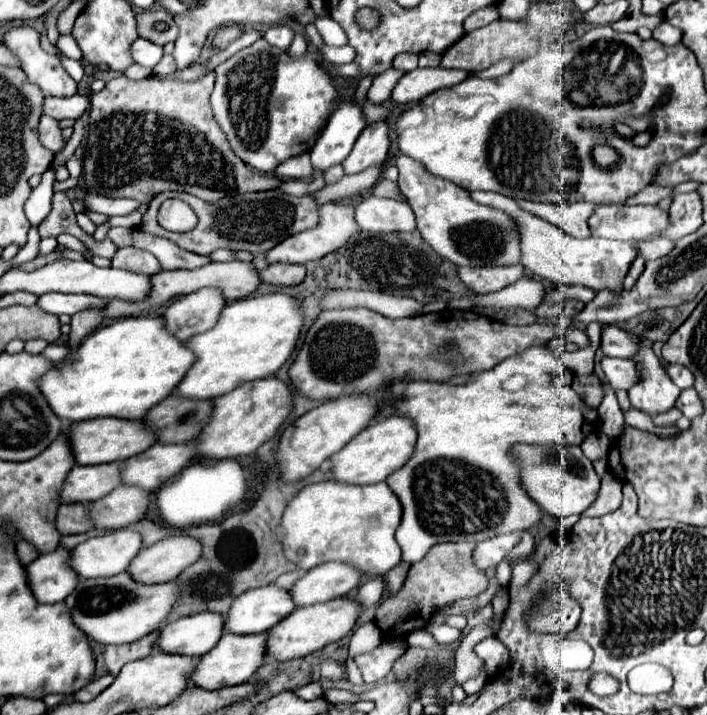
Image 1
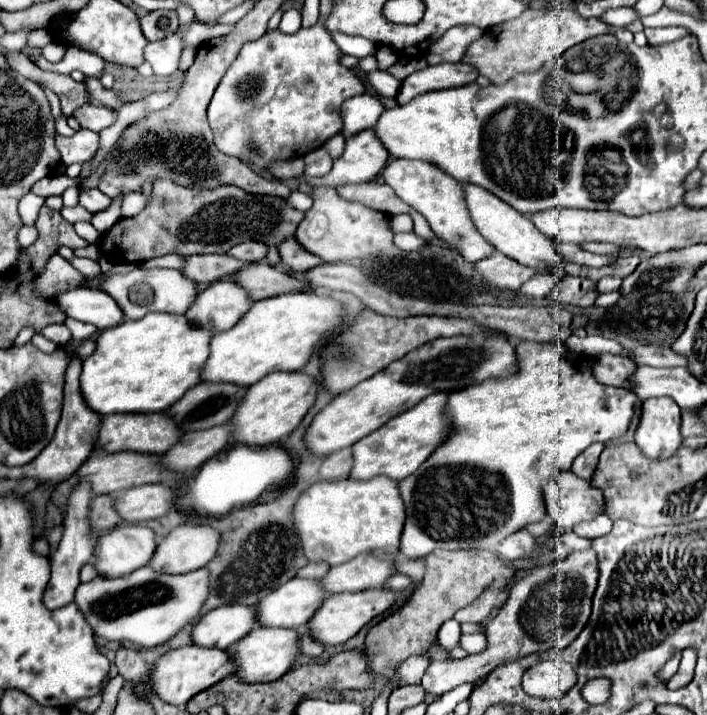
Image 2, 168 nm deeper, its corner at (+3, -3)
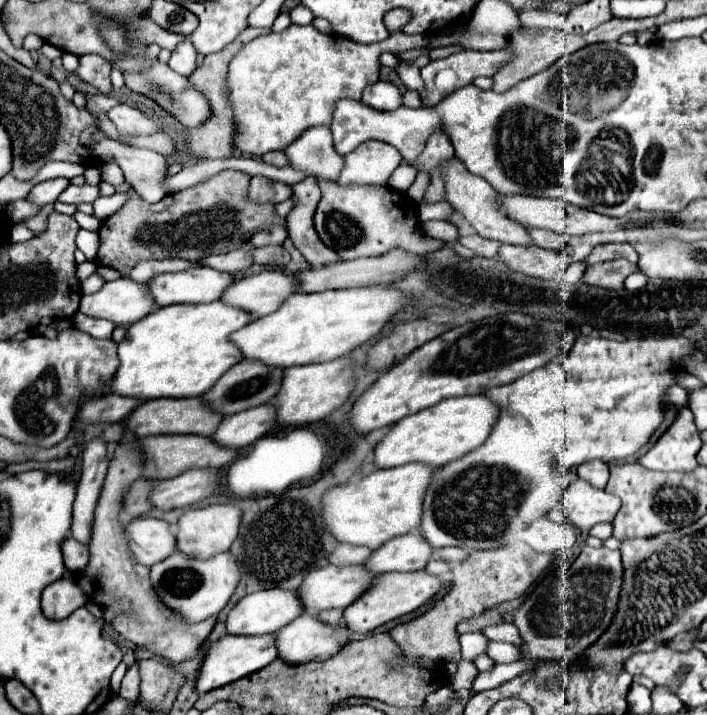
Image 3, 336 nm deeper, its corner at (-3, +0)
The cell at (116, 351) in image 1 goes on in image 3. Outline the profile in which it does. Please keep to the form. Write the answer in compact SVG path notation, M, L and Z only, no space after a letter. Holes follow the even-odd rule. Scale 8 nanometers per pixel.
M224 301L158 307L146 319L130 325L126 339L118 345L120 367L110 383L112 393L138 399L204 395L230 365L244 359L230 341L230 333L246 327L252 319L250 313Z

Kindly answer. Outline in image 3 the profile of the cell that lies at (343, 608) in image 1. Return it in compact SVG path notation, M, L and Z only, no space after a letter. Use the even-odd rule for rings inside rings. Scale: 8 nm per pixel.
M424 569L410 573L384 573L374 581L368 593L364 593L358 601L354 601L354 605L344 609L344 623L352 633L370 633L388 621L394 621L420 609L442 589L444 589L442 579L426 573Z

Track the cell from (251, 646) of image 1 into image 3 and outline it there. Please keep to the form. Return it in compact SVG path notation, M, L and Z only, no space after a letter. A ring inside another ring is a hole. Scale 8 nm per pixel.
M304 613L294 619L286 629L276 633L276 645L280 659L302 663L302 661L326 661L336 655L350 641L350 631L344 623L332 627L322 623L316 615Z

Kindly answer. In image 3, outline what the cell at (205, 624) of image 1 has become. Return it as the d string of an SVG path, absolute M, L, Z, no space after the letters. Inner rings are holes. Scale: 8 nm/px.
M264 589L246 595L236 603L236 607L228 615L228 633L234 635L264 635L282 629L284 625L292 623L296 617L304 613L302 599L294 589Z

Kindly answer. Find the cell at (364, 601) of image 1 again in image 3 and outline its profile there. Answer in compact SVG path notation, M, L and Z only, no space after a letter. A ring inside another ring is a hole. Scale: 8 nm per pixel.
M432 559L428 565L426 565L426 571L428 573L434 573L434 575L444 575L450 571L450 563L442 561L442 559Z

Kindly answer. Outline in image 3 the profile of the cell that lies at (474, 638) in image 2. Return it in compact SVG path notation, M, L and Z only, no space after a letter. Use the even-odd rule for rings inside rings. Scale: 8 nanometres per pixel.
M490 641L488 643L488 657L494 663L514 663L514 661L522 659L522 651L516 645L510 645L510 643Z

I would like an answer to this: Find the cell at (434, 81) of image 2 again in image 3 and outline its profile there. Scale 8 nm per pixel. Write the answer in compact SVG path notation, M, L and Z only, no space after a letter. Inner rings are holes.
M502 49L502 51L460 51L460 53L454 53L446 59L436 59L436 61L430 61L426 67L420 69L420 75L426 83L426 93L424 93L424 99L422 103L426 107L434 107L438 105L448 93L454 93L456 89L464 87L464 85L470 85L476 77L484 75L484 77L492 77L494 73L498 73L498 69L502 65L506 65L508 61L512 59L512 55Z

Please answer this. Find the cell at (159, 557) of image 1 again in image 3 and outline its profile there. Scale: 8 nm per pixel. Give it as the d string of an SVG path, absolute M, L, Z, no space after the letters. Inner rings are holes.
M216 503L200 509L188 509L178 521L178 551L190 553L190 557L212 557L228 551L238 537L242 523L242 509L232 503Z

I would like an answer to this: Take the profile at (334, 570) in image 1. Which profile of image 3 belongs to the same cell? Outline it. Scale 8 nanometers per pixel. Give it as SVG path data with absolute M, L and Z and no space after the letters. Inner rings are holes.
M406 533L378 547L366 561L366 567L376 575L388 571L418 571L426 567L432 551L434 547L420 533Z

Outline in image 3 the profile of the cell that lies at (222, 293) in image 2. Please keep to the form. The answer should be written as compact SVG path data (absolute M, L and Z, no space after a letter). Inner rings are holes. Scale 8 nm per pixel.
M272 269L234 281L222 299L228 301L228 305L252 313L254 317L264 317L274 313L290 293L298 293L298 279L294 273Z

